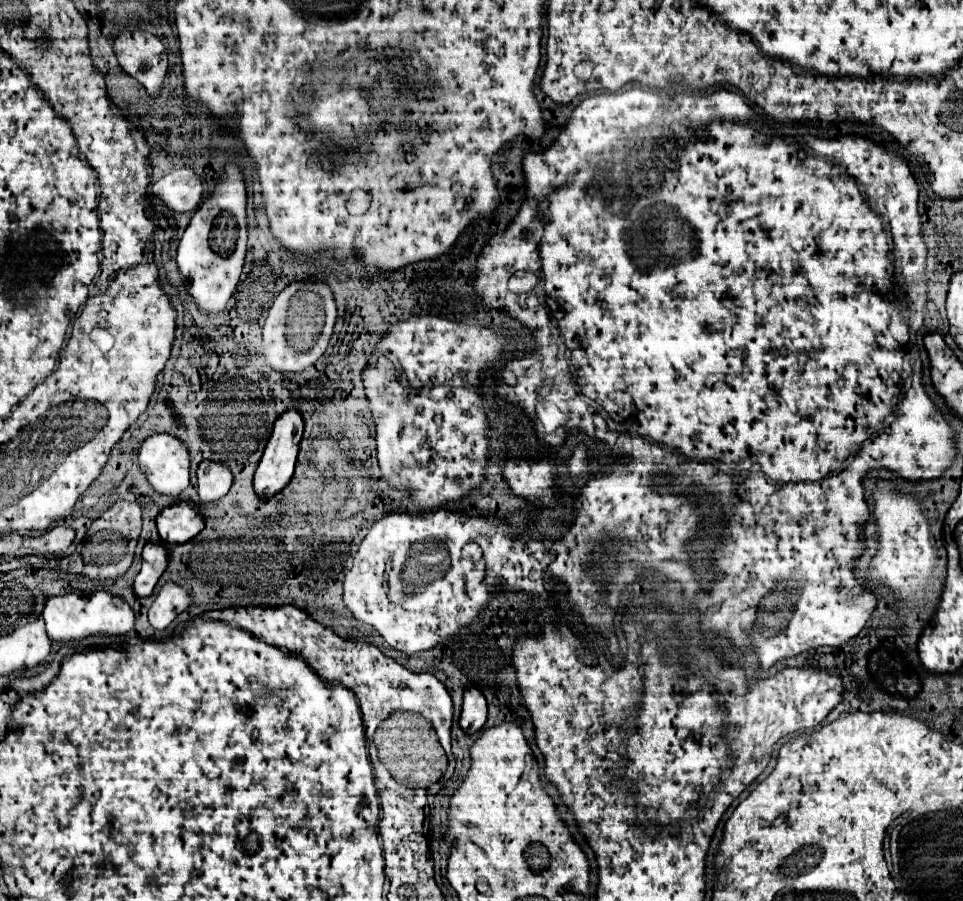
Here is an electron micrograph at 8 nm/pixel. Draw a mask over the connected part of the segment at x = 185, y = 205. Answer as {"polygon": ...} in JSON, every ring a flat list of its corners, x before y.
{"polygon":[[188,168,166,174,152,184,152,192,174,212,194,212,202,202,202,182]]}

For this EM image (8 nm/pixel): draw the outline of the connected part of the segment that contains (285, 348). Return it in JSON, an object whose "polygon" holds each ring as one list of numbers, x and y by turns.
{"polygon":[[292,282,274,300,264,324,264,356,274,370,302,372,326,350,336,324,336,302,328,284]]}

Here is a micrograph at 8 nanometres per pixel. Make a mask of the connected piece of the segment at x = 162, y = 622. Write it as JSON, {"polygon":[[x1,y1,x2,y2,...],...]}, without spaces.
{"polygon":[[166,582,148,610,148,620,156,630,164,630,178,614,182,614,192,604,190,592,180,584]]}

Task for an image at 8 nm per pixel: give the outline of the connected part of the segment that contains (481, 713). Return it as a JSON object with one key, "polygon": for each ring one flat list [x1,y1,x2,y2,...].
{"polygon":[[468,684,464,690,464,704,462,704,462,712,460,712,460,726,464,732,474,734,478,732,484,722,486,722,486,698,482,696,482,692]]}

